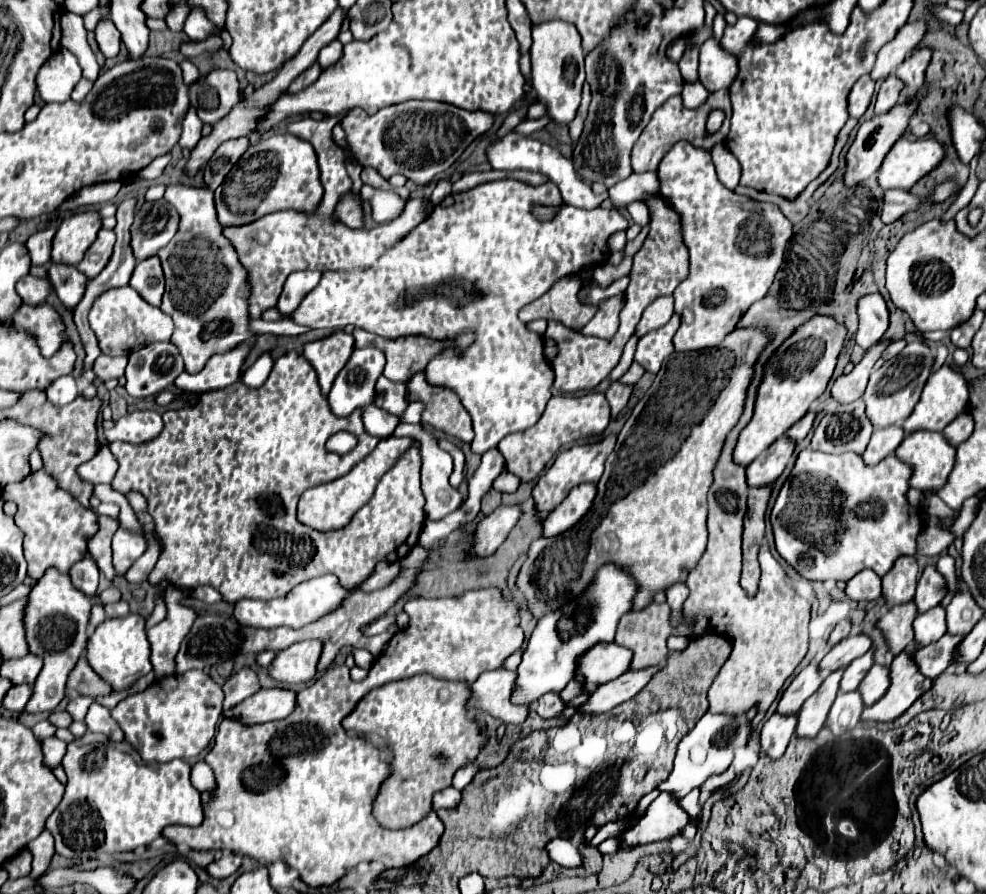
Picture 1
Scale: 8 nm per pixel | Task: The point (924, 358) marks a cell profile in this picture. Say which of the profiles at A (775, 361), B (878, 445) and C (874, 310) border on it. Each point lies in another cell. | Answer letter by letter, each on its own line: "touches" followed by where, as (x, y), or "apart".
A: apart
B: touches (887, 427)
C: apart

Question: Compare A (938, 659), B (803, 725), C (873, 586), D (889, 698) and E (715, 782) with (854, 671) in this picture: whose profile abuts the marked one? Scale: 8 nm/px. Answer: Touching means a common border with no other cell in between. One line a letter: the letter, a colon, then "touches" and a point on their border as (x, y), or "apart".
A: apart
B: touches (840, 680)
C: apart
D: apart
E: apart

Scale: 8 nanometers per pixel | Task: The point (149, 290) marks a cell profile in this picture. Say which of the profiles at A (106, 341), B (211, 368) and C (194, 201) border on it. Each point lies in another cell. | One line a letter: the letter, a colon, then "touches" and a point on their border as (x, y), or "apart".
A: touches (142, 297)
B: apart
C: touches (164, 279)

